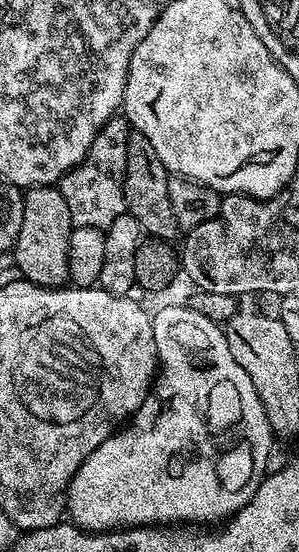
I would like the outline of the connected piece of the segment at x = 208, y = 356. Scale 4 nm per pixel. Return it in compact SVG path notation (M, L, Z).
M189 304L166 305L159 313L153 314L154 334L156 335L156 351L158 352L158 371L154 384L150 386L150 393L144 399L141 407L134 412L134 416L113 433L92 455L80 463L76 475L66 492L65 512L69 520L80 529L88 533L108 533L112 529L124 529L140 525L166 527L171 523L222 523L229 519L236 511L240 511L252 499L252 495L260 487L263 477L268 472L266 464L270 461L270 448L276 444L276 438L270 431L268 415L260 403L260 395L256 395L256 387L252 387L252 379L236 359L232 359L232 351L228 351L228 339L223 326L219 322L199 315L192 311Z

